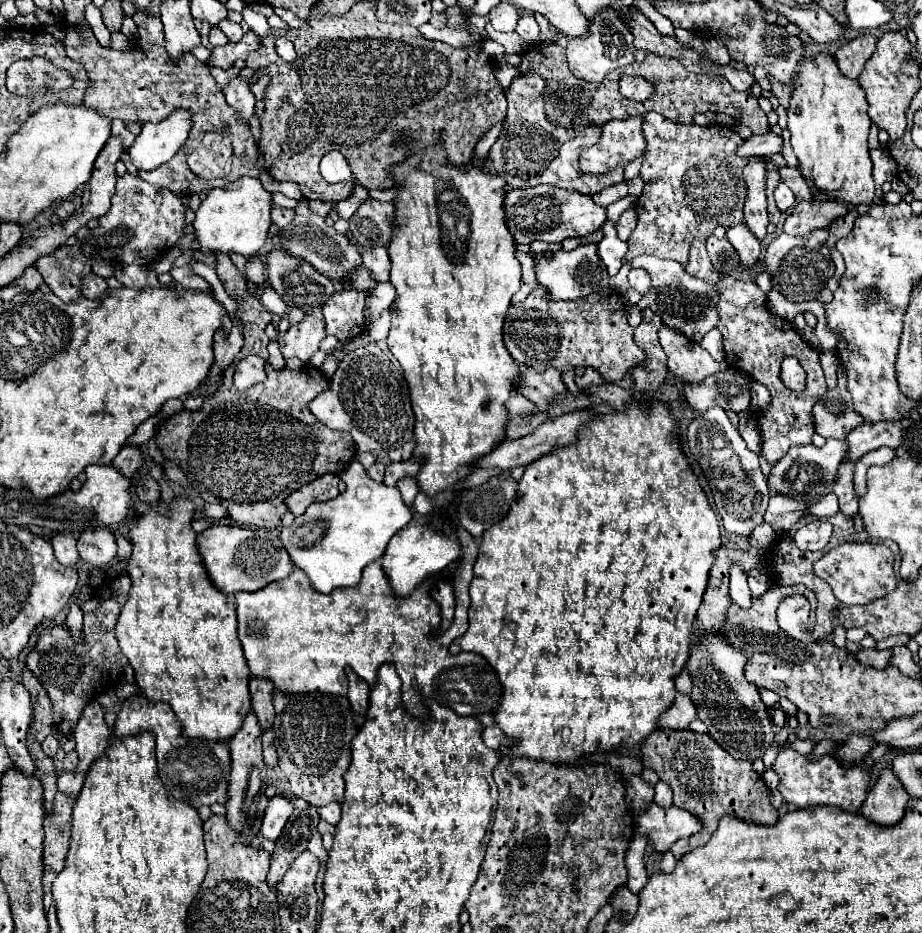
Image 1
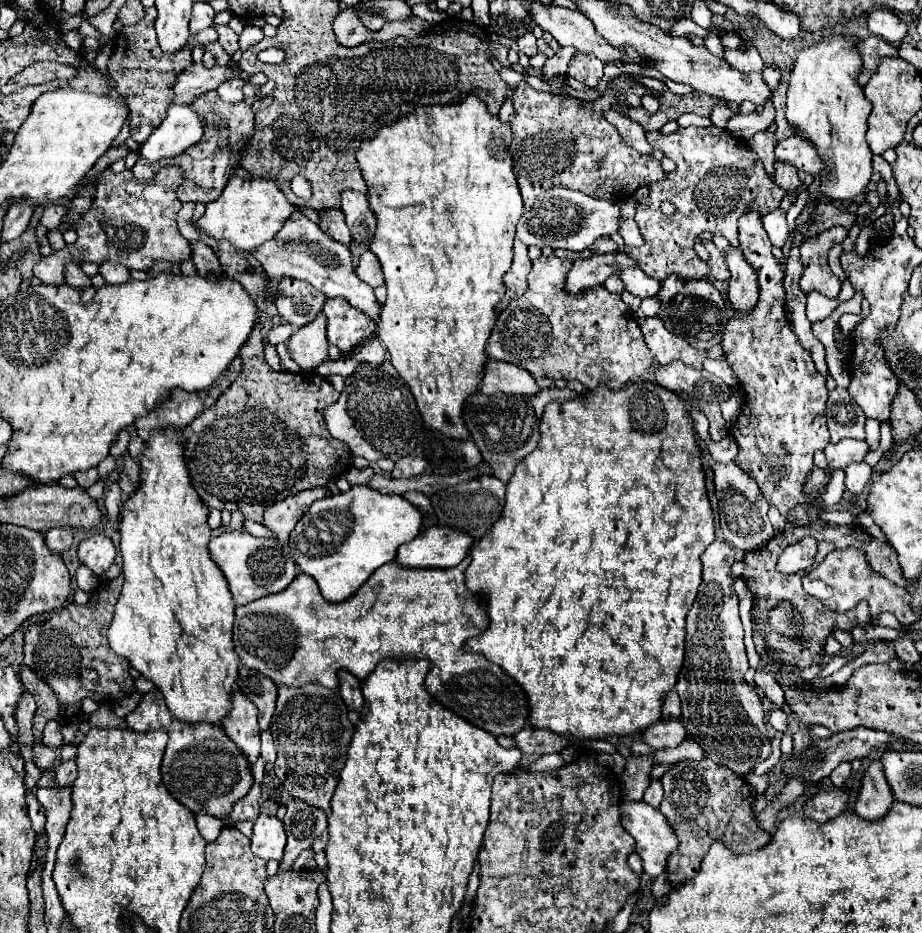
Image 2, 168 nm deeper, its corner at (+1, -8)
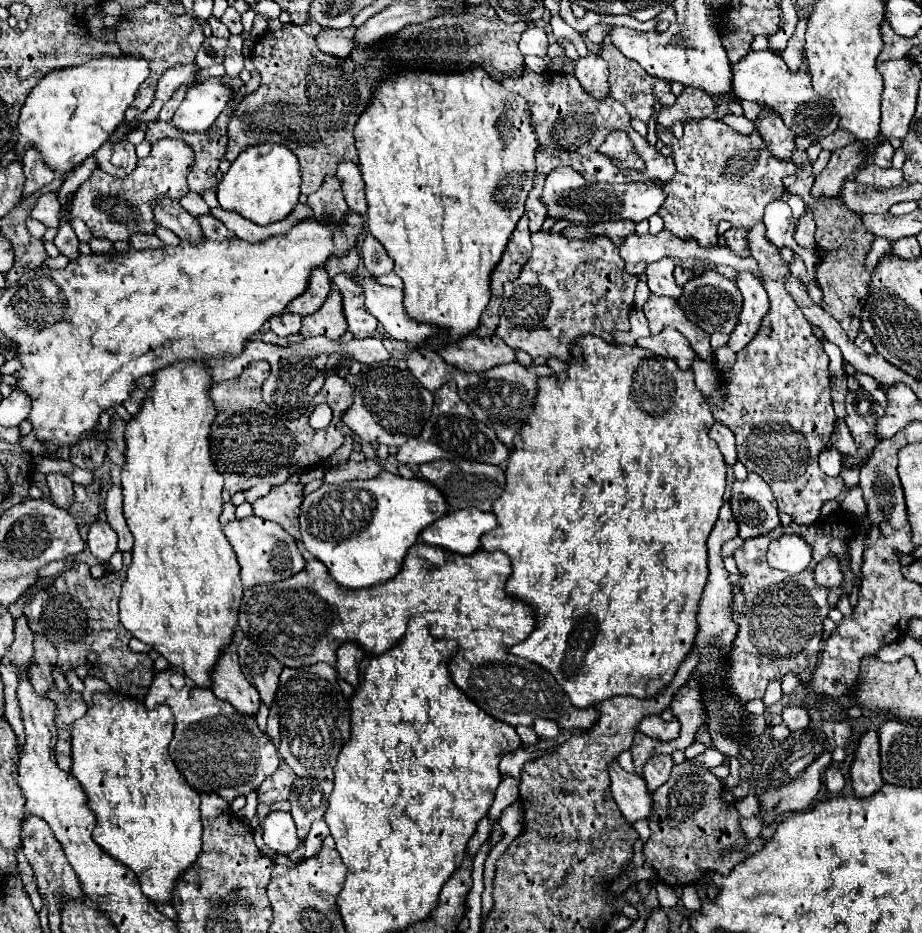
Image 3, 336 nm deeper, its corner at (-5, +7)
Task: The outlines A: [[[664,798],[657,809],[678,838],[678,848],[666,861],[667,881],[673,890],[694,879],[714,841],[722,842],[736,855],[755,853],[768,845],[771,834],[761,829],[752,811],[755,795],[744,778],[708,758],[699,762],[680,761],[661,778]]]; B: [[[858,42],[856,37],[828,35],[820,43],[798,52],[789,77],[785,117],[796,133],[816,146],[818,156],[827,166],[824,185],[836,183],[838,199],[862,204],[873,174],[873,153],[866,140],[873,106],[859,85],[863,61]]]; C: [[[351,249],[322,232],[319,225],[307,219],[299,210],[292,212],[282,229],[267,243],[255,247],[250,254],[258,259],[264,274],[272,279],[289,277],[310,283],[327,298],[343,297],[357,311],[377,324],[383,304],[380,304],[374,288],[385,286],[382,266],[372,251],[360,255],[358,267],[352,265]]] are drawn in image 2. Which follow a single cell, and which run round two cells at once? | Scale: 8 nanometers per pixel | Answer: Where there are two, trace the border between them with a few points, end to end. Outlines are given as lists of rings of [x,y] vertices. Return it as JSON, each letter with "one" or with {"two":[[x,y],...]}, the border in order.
{"A":"one","B":"one","C":{"two":[[355,268],[355,274],[373,288]]}}

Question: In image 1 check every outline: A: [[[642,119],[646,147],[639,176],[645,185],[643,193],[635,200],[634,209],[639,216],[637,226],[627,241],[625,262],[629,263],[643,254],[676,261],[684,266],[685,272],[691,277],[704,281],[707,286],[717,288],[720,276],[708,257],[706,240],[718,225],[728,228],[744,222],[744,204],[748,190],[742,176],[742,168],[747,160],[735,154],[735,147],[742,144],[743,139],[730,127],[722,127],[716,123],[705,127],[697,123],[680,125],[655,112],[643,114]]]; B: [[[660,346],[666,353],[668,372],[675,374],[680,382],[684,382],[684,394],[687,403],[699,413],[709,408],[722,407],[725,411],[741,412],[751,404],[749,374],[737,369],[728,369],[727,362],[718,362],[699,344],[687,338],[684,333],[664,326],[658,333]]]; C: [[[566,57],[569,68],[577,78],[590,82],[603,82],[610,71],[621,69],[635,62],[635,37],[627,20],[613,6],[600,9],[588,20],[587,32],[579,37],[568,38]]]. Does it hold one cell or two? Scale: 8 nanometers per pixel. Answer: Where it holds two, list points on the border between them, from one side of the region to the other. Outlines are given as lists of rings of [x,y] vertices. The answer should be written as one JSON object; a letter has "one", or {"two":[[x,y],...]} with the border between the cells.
{"A":{"two":[[705,240],[698,237],[690,245],[688,259],[684,266]]},"B":{"two":[[727,369],[707,376],[696,385],[684,384]]},"C":"one"}

